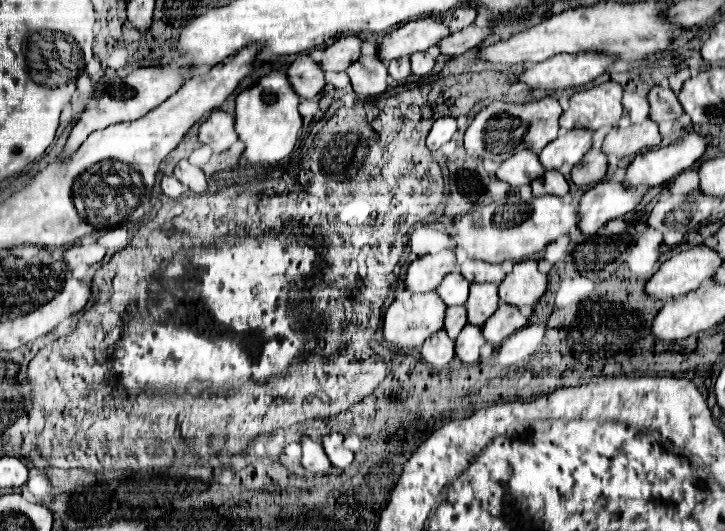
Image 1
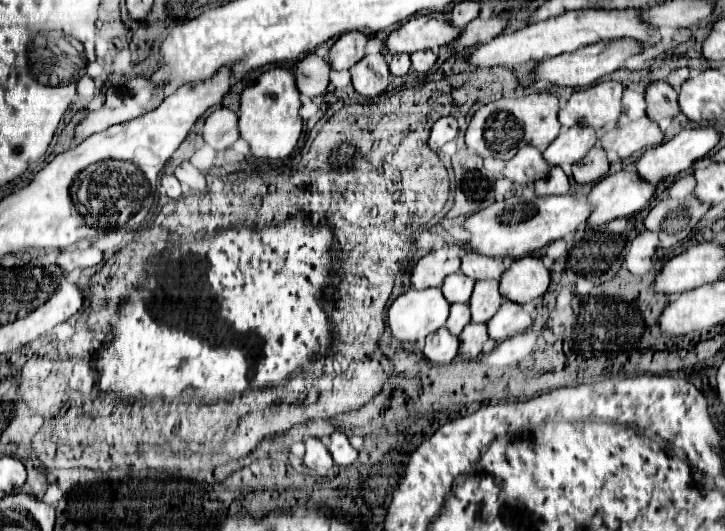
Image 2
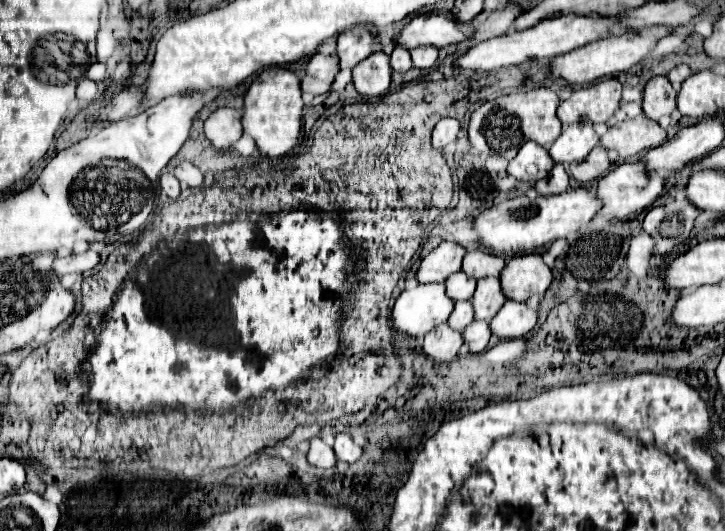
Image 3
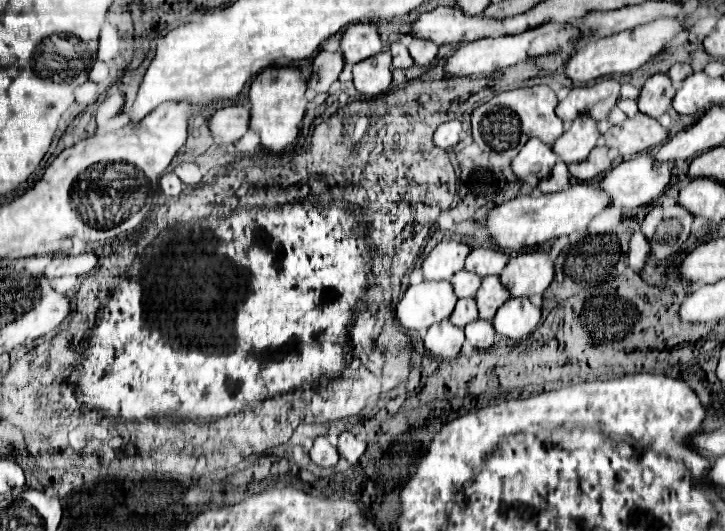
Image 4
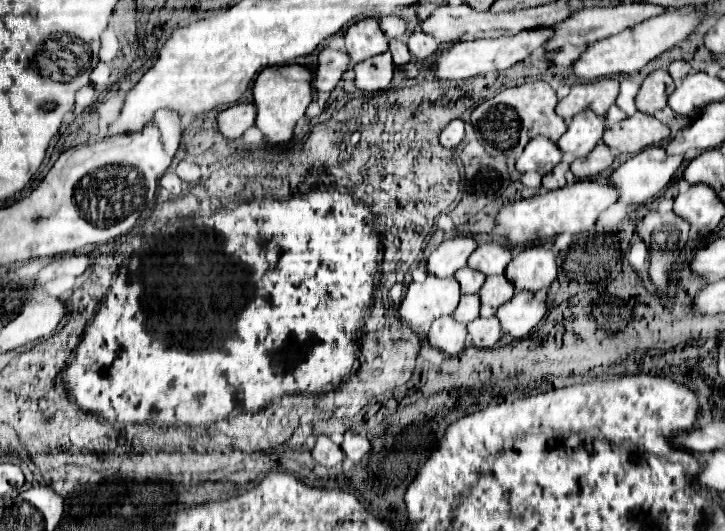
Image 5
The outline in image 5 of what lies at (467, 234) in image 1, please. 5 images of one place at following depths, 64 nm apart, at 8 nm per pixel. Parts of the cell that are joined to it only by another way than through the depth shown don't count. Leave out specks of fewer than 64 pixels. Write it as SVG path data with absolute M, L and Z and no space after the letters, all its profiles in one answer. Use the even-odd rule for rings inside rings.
M576 182L572 186L564 186L560 190L552 190L540 196L514 200L506 206L502 206L496 212L496 226L502 228L502 236L508 244L524 244L524 242L536 242L544 238L552 238L564 232L578 234L588 232L594 228L594 222L598 220L600 212L604 212L608 206L612 206L618 200L618 194L614 188L610 188L606 182Z

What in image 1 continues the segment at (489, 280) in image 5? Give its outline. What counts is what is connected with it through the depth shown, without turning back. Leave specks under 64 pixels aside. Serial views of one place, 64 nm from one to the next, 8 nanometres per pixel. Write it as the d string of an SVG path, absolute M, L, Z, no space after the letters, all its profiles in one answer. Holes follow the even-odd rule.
M472 284L466 302L468 324L482 326L498 308L498 284Z

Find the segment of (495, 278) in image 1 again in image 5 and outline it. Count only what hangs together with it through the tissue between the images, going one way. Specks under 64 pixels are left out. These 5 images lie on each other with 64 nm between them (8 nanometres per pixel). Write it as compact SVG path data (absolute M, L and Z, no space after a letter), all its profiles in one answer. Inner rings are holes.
M488 242L472 252L472 256L468 258L468 268L474 268L486 276L502 274L508 266L508 260L512 260L510 248L506 248L504 244Z

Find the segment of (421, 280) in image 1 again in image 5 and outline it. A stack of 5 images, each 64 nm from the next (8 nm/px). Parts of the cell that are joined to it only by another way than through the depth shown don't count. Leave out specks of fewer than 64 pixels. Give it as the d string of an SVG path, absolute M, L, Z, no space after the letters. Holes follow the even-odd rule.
M466 236L446 238L426 260L426 270L438 278L452 278L454 272L466 266L468 256L476 250L476 240Z

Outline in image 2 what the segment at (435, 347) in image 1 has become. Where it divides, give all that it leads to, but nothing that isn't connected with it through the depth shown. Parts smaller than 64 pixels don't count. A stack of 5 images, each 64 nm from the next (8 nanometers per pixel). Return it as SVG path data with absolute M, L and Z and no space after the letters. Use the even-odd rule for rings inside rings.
M440 328L438 332L426 338L424 356L436 366L450 364L458 356L458 338L452 336L446 328Z

